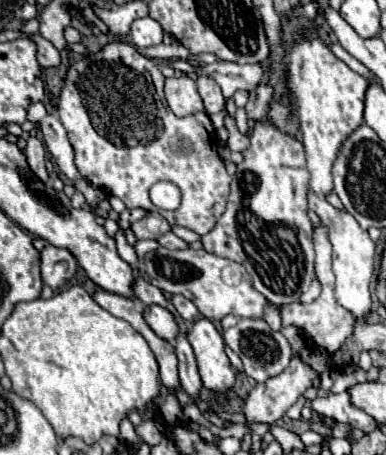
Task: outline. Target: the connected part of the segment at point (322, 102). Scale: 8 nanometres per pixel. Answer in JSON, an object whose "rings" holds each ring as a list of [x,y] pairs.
{"rings":[[[320,37],[310,41],[296,41],[288,51],[290,67],[290,95],[298,107],[298,121],[302,131],[302,143],[306,151],[306,169],[310,173],[310,189],[318,195],[334,191],[332,185],[332,163],[344,139],[364,123],[364,93],[368,79],[354,73],[346,63],[334,57]]]}

